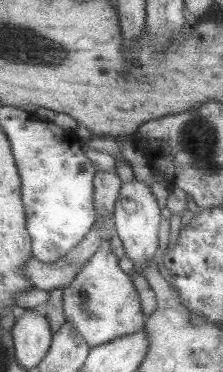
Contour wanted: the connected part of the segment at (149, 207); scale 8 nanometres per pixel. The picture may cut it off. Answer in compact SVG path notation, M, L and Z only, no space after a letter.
M134 178L122 185L114 212L116 235L123 242L123 247L128 257L134 263L134 270L143 275L149 260L154 259L158 250L158 232L161 227L161 209L158 207L157 198L151 187L142 179Z

